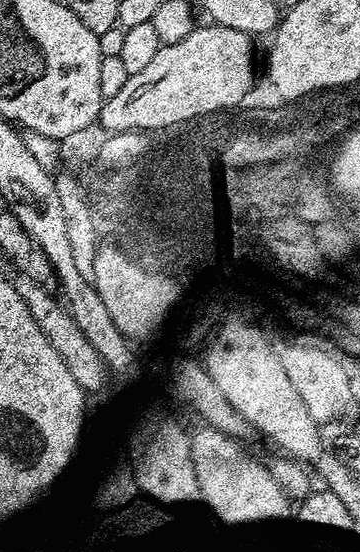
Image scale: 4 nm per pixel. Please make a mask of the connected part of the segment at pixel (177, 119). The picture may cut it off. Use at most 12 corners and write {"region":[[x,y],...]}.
{"region":[[194,26],[102,102],[109,133],[240,105],[246,31]]}

